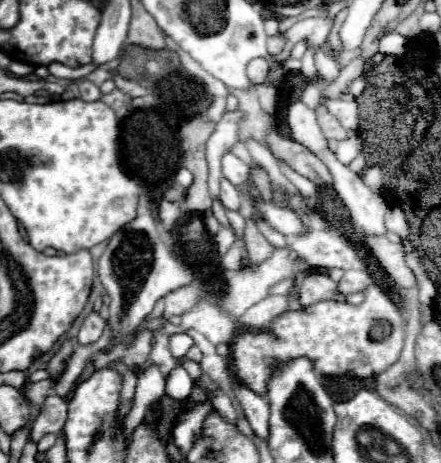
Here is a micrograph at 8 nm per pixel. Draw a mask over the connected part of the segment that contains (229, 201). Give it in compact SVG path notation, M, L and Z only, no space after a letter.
M221 180L221 202L227 210L239 210L241 200L239 200L239 192L237 188L229 182L229 180Z

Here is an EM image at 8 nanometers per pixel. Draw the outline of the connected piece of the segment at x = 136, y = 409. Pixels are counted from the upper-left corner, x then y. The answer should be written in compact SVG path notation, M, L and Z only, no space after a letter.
M157 364L147 366L141 374L139 374L139 382L137 382L137 390L135 390L135 400L133 400L133 408L127 414L125 420L125 430L127 430L127 438L131 436L133 428L143 420L145 410L159 400L165 394L165 376L161 374Z

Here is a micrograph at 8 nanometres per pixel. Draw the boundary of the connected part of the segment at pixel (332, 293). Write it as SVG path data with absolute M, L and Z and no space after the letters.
M307 272L301 284L299 302L307 306L319 300L345 300L345 296L337 290L337 282L333 282L325 272Z

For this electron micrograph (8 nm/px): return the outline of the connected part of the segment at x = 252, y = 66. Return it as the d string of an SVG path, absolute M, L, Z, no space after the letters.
M253 58L249 62L249 66L247 66L247 76L255 84L261 84L265 80L267 72L269 72L269 64L267 64L265 58Z

